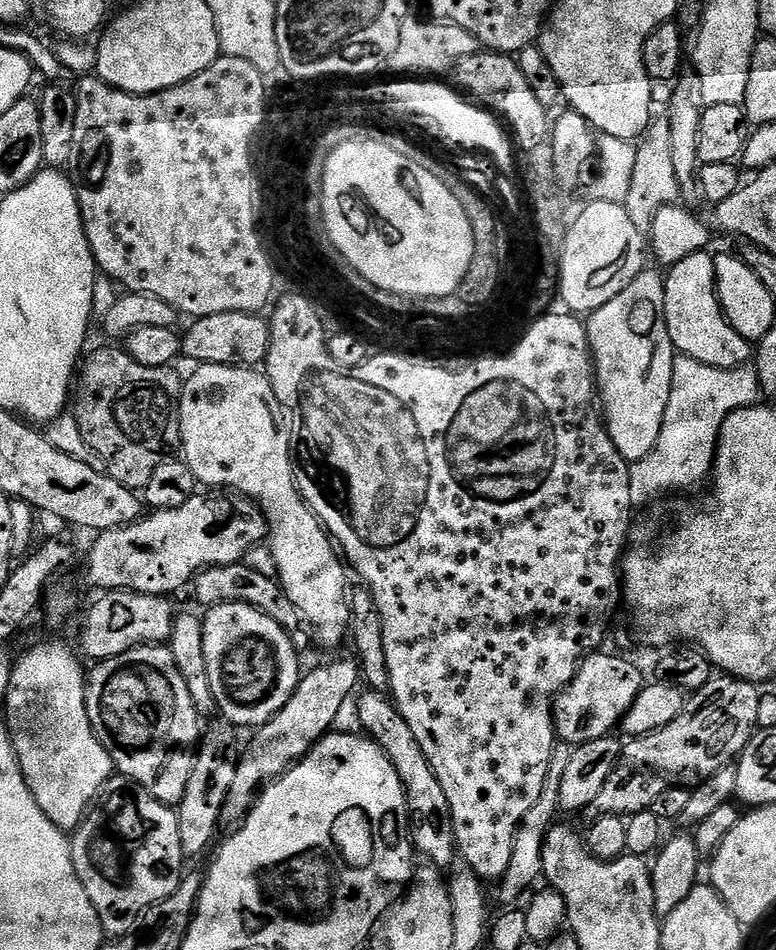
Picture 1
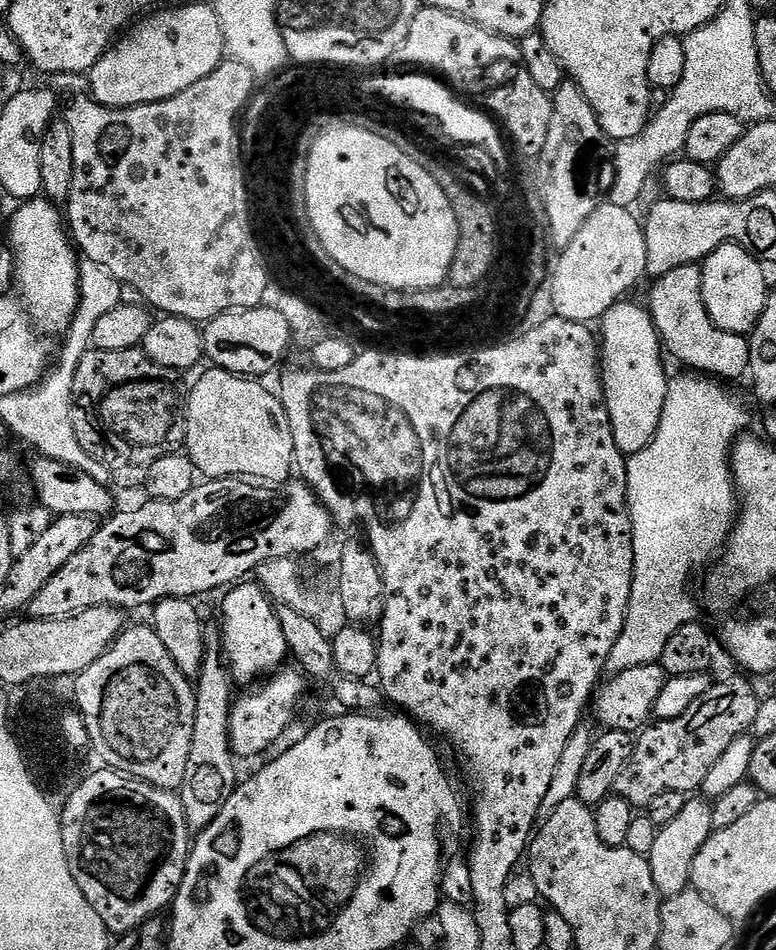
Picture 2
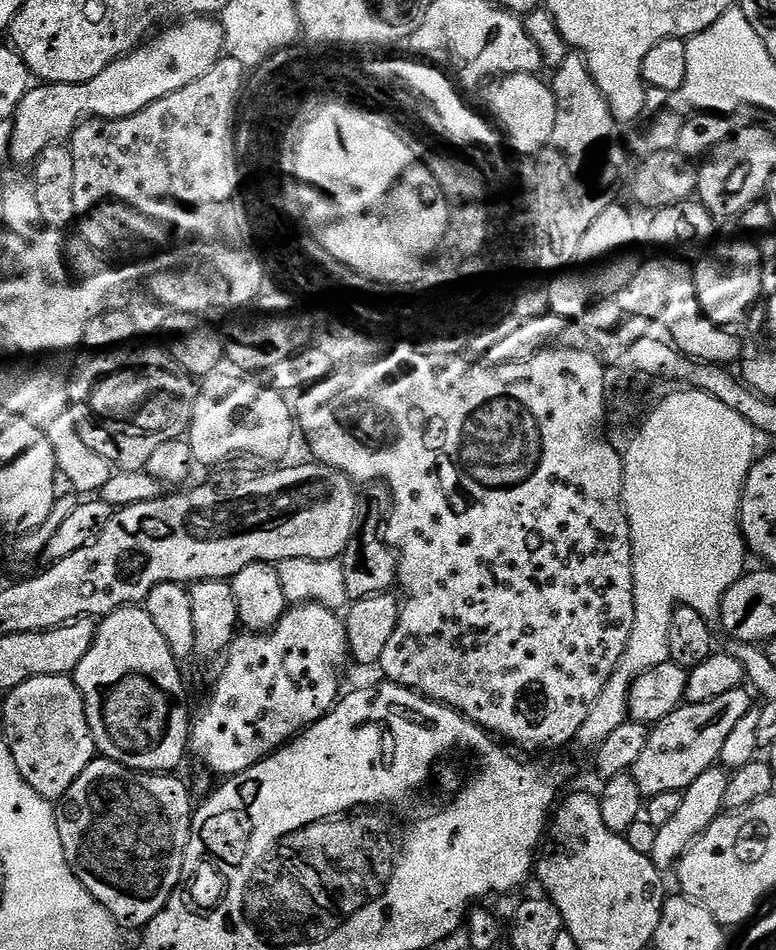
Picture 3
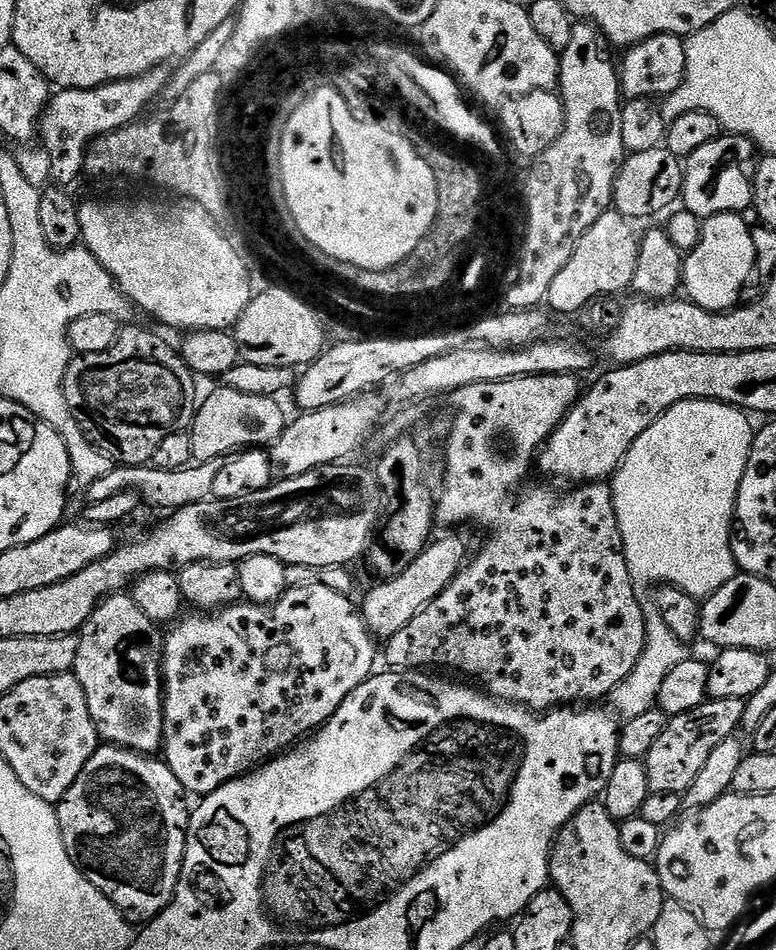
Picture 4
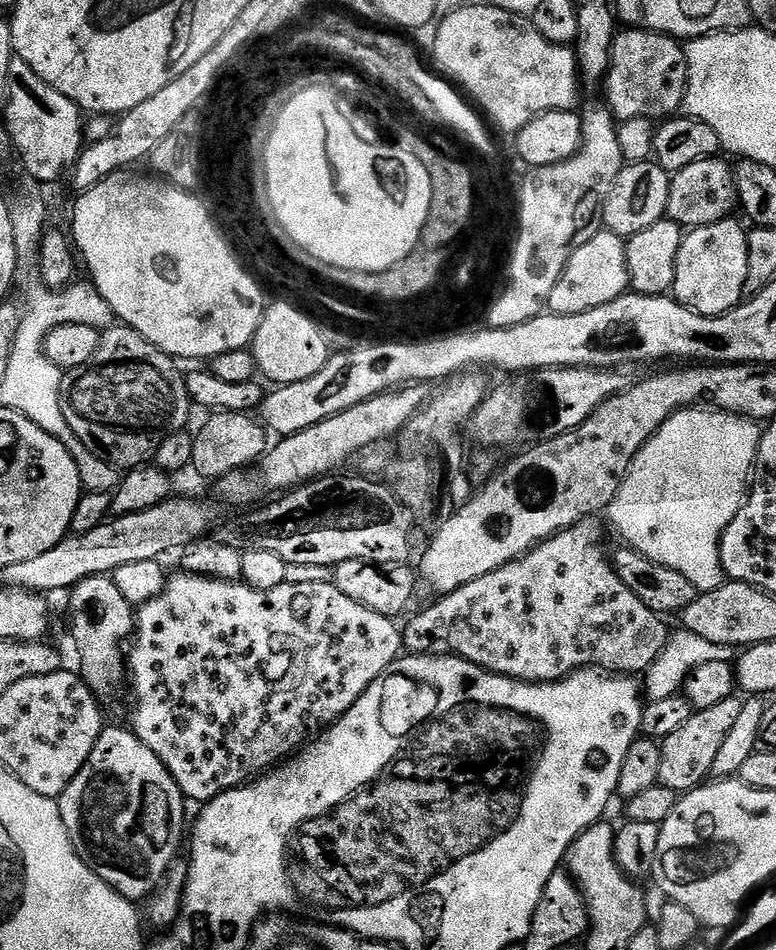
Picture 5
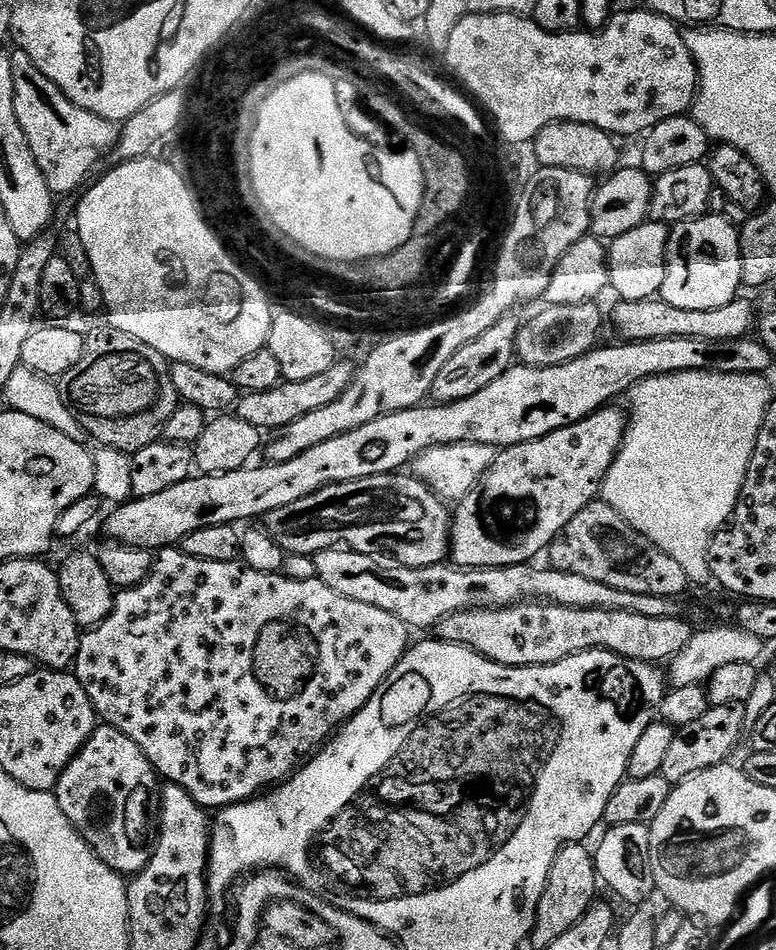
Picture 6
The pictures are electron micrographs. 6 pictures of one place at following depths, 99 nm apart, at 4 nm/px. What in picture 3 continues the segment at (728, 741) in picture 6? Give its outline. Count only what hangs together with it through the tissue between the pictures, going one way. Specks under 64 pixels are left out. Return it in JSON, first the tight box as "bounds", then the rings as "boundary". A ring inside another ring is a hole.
{"bounds":[630,687,753,797],"boundary":[[[739,687],[710,702],[685,702],[674,710],[674,714],[659,720],[648,733],[646,750],[642,750],[638,762],[634,762],[630,770],[634,782],[638,782],[641,797],[683,792],[692,785],[694,778],[702,778],[702,774],[706,774],[706,770],[713,768],[719,761],[722,745],[726,743],[730,730],[734,730],[734,726],[746,718],[752,707],[753,693]]]}

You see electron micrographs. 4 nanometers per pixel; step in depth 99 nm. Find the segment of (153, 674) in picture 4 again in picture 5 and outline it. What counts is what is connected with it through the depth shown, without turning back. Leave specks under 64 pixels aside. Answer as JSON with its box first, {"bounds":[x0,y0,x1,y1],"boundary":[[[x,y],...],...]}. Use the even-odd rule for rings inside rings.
{"bounds":[68,575,136,698],"boundary":[[[111,575],[88,576],[78,582],[70,590],[72,596],[68,600],[68,608],[72,611],[72,640],[76,643],[76,652],[80,655],[78,674],[88,683],[88,689],[104,698],[108,688],[116,688],[126,680],[126,652],[120,649],[120,643],[127,641],[133,635],[136,626],[134,606],[126,598],[122,598],[122,590],[113,582]]]}

